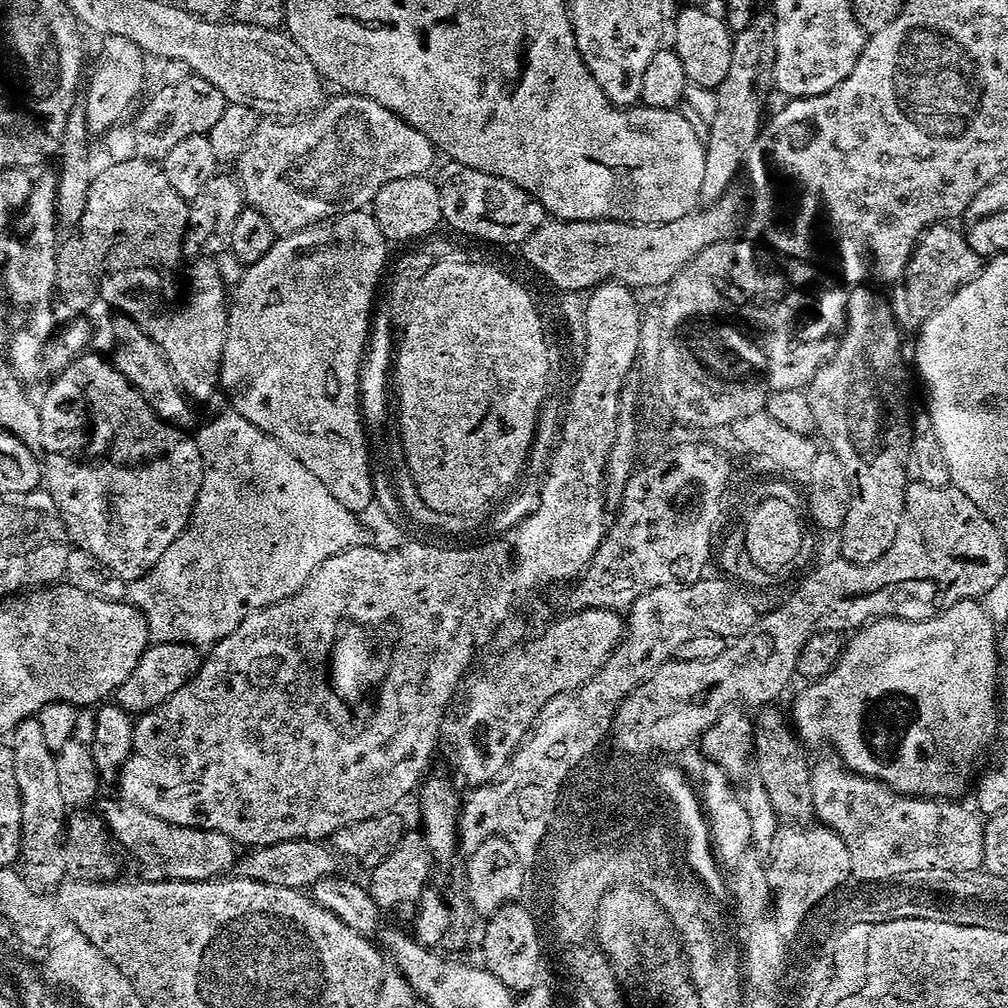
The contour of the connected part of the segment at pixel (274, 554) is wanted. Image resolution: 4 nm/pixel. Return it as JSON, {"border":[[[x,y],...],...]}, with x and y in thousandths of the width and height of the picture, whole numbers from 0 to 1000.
{"border":[[[224,399],[215,401],[211,402],[214,409],[212,415],[208,416],[202,423],[200,421],[197,424],[197,427],[199,426],[197,431],[194,431],[193,434],[198,453],[201,456],[202,468],[200,486],[196,490],[194,501],[190,504],[190,517],[187,519],[187,525],[173,538],[173,542],[169,542],[169,546],[165,546],[161,558],[157,558],[157,562],[153,562],[153,565],[149,565],[141,574],[132,575],[127,580],[126,594],[132,602],[144,611],[150,634],[156,639],[183,638],[194,640],[198,645],[205,644],[220,633],[224,633],[232,625],[236,625],[236,621],[248,608],[267,603],[269,599],[275,599],[294,588],[298,588],[304,581],[306,574],[314,567],[315,562],[319,562],[319,558],[323,558],[348,544],[360,544],[366,539],[366,525],[364,523],[361,525],[357,521],[358,513],[352,508],[343,506],[343,502],[339,502],[339,498],[335,498],[335,494],[331,494],[331,490],[327,489],[323,480],[316,477],[308,466],[304,465],[304,462],[292,453],[288,446],[284,446],[270,433],[256,427],[250,419],[245,419],[244,415],[229,405],[228,401]]]}

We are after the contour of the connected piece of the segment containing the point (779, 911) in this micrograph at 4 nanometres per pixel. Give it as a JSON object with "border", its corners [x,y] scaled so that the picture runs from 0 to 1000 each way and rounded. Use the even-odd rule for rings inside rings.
{"border":[[[780,817],[774,819],[767,834],[764,855],[760,861],[761,875],[766,888],[766,912],[774,933],[789,938],[798,911],[812,896],[825,888],[844,871],[847,860],[845,845],[838,833],[816,819]]]}

